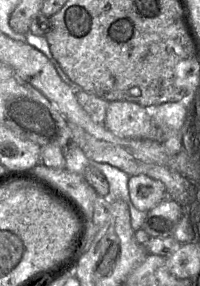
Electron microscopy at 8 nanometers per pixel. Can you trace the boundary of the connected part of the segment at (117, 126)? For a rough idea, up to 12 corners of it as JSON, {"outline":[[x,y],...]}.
{"outline":[[109,102],[104,125],[121,138],[153,139],[153,119],[133,102]]}

